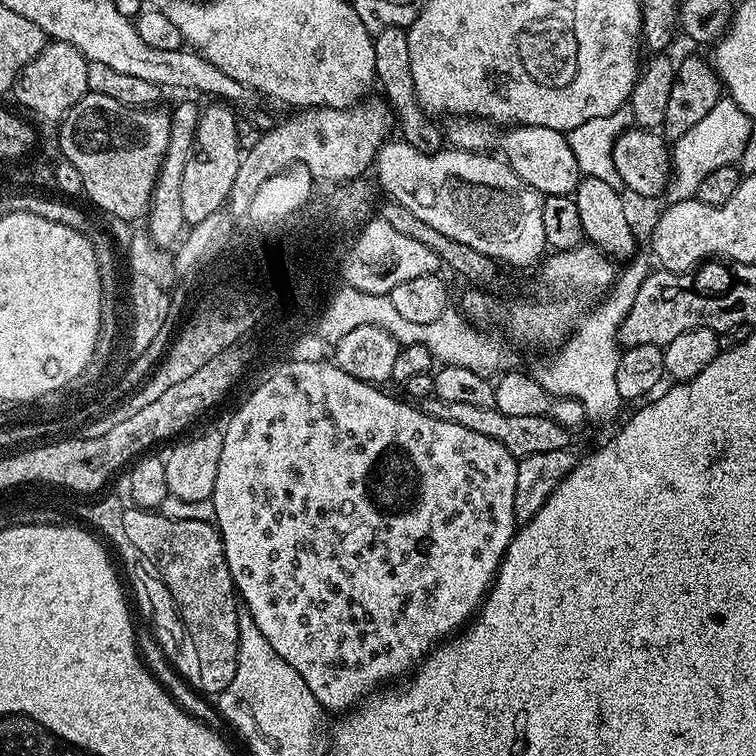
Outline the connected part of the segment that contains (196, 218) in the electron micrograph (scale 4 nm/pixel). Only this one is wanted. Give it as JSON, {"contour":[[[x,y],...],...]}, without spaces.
{"contour":[[[224,102],[209,104],[212,104],[209,108],[201,107],[198,130],[194,134],[194,148],[190,150],[182,177],[182,218],[188,226],[201,222],[210,214],[219,213],[229,203],[242,155],[236,129],[237,113],[232,113],[235,111]]]}

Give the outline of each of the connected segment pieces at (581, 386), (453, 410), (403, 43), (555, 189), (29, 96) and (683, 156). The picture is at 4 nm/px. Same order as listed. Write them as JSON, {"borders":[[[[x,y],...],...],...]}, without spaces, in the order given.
{"borders":[[[[637,254],[632,257],[625,267],[629,268],[619,273],[606,298],[577,323],[572,335],[549,355],[553,356],[540,369],[535,369],[536,380],[552,397],[582,402],[584,415],[589,421],[608,424],[622,407],[618,394],[618,362],[622,351],[618,345],[620,327],[626,314],[630,314],[630,306],[634,306],[634,298],[638,298],[642,282],[648,277],[649,257],[645,256]]],[[[435,394],[419,401],[418,406],[426,414],[430,414],[430,418],[442,418],[446,422],[458,422],[458,426],[466,426],[466,430],[475,430],[477,434],[486,434],[486,438],[494,438],[494,442],[502,442],[502,446],[506,446],[506,450],[510,450],[510,454],[517,458],[523,458],[530,454],[546,454],[546,450],[558,450],[559,448],[568,448],[571,445],[573,433],[567,428],[561,428],[560,424],[549,415],[502,414],[495,407],[473,406],[462,402],[446,402],[445,400],[439,400]]],[[[387,27],[373,37],[374,64],[377,83],[382,86],[385,101],[398,121],[401,139],[423,152],[439,152],[444,146],[443,129],[433,121],[429,113],[417,100],[414,86],[413,67],[410,66],[410,46],[408,31],[402,27]]],[[[520,125],[507,129],[502,140],[503,157],[511,165],[513,170],[523,181],[534,189],[538,189],[541,195],[553,196],[554,194],[571,195],[579,184],[582,173],[574,159],[573,151],[570,150],[569,142],[565,133],[550,130],[549,127],[522,127]]],[[[61,40],[45,43],[42,54],[38,54],[38,58],[34,58],[34,62],[27,64],[20,72],[14,85],[14,96],[23,100],[24,105],[29,105],[34,116],[59,122],[89,93],[86,82],[88,62],[75,44],[67,44]]],[[[721,98],[706,114],[706,118],[694,122],[682,138],[678,138],[670,148],[672,171],[674,173],[667,189],[668,204],[677,204],[683,200],[691,200],[696,195],[698,186],[714,170],[731,164],[739,165],[742,150],[746,150],[746,142],[754,131],[753,117],[748,116],[731,98]]]]}

